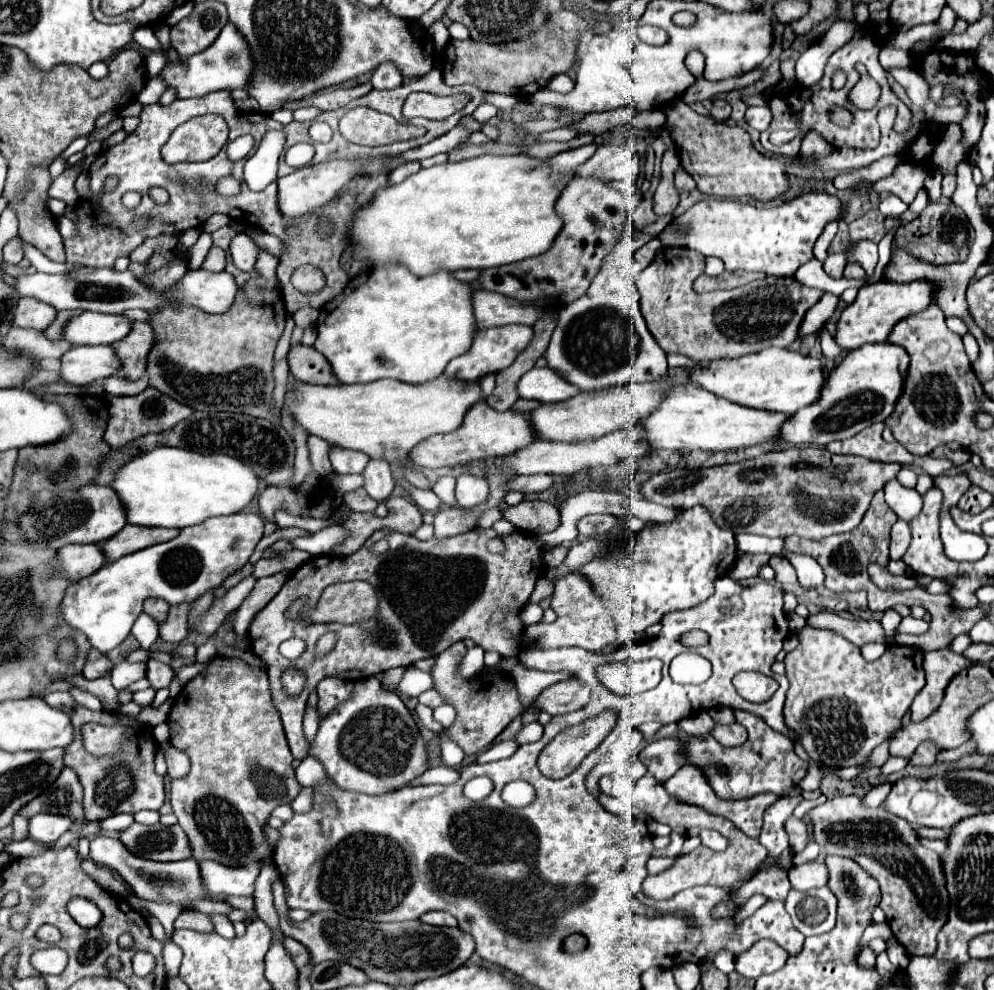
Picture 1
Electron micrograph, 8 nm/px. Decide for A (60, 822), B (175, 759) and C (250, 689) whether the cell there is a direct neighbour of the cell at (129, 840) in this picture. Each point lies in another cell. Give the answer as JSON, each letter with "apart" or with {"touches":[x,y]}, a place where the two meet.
{"A":"apart","B":"apart","C":{"touches":[187,836]}}

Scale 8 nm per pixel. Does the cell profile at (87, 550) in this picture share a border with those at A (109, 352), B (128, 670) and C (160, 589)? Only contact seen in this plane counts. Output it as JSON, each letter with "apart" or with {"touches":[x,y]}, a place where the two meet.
{"A":"apart","B":"apart","C":{"touches":[90,574]}}

